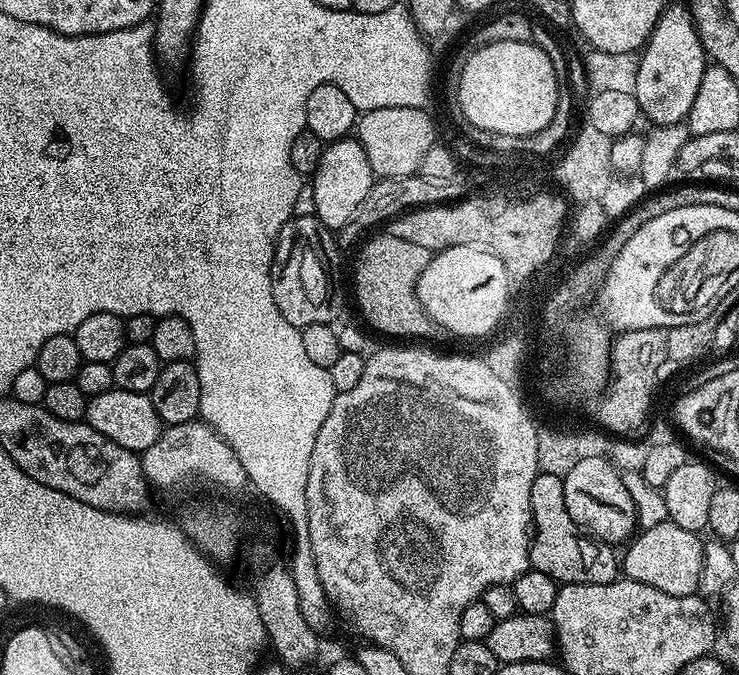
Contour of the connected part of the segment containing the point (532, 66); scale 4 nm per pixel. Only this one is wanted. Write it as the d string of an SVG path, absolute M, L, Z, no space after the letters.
M494 42L490 46L482 46L471 53L464 69L458 73L459 88L457 102L465 118L482 131L493 131L494 134L522 135L532 128L540 128L545 121L550 121L558 102L560 80L556 76L557 65L544 53L539 43L533 42Z

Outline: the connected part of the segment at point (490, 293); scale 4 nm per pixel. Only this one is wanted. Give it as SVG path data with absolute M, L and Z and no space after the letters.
M454 246L435 253L416 283L416 298L437 329L456 336L484 336L495 333L510 305L504 263L486 250Z

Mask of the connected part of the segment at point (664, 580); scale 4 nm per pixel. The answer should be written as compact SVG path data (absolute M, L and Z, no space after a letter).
M669 519L658 522L658 526L637 531L623 549L624 556L622 552L623 575L634 582L656 587L665 594L697 594L700 588L700 575L704 572L705 541L700 539L697 533L682 530L682 526Z

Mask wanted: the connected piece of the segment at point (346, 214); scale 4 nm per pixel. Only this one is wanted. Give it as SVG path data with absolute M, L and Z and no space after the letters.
M355 138L331 141L325 147L316 171L310 177L312 183L312 204L317 220L323 222L325 229L338 230L350 222L354 210L362 206L362 198L370 194L374 177L366 152Z

